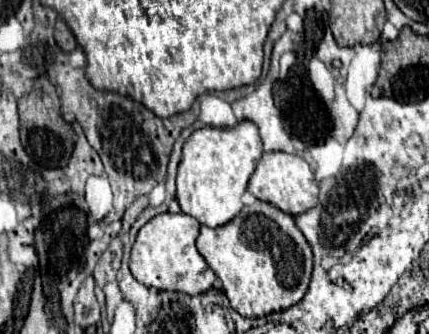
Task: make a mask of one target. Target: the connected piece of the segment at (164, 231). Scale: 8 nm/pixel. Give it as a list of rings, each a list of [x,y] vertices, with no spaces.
[[[186,213],[154,215],[138,231],[138,237],[132,245],[132,255],[130,255],[132,275],[144,285],[164,291],[172,289],[172,291],[184,291],[188,295],[198,295],[212,289],[216,275],[196,249],[198,231],[200,231],[200,223]]]

